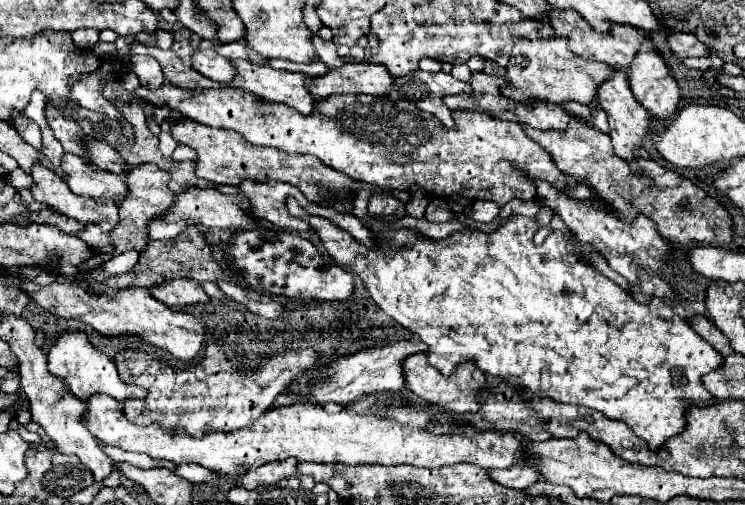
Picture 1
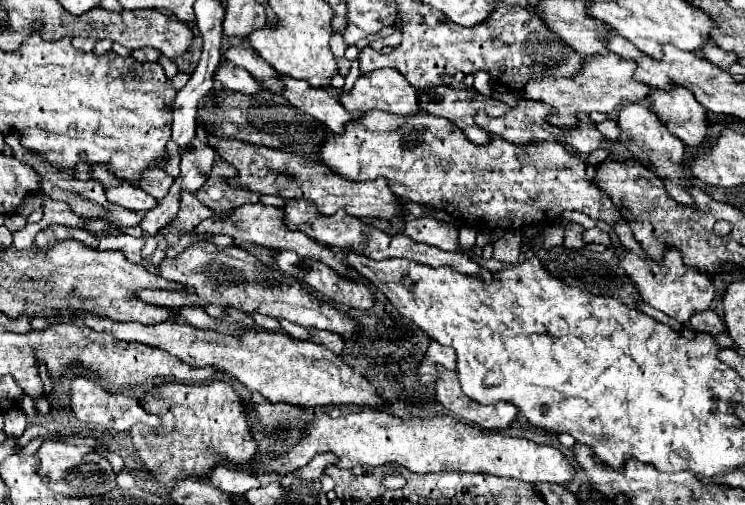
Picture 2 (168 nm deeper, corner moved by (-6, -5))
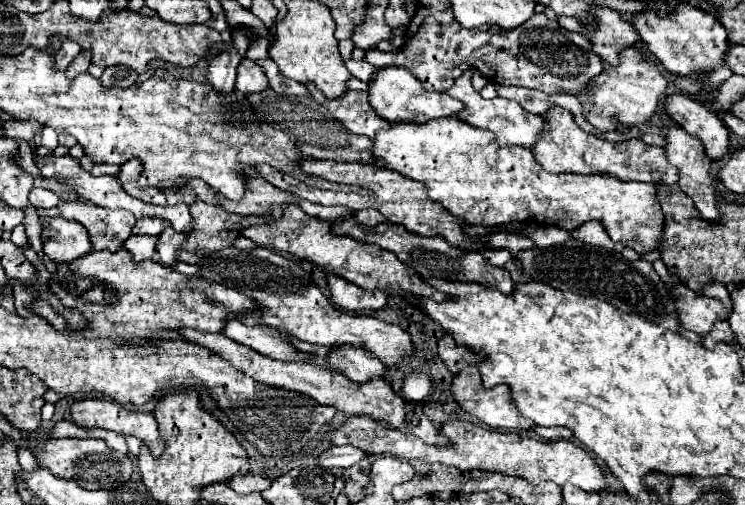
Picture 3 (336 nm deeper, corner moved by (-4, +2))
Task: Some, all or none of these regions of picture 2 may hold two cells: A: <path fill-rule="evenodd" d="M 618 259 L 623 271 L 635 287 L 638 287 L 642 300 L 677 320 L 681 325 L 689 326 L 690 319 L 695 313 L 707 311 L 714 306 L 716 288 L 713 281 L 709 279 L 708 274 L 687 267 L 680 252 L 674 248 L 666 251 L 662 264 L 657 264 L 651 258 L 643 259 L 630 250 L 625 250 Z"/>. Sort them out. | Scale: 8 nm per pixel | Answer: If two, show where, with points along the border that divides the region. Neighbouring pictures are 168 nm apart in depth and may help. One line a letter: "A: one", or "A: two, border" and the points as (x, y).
A: one

